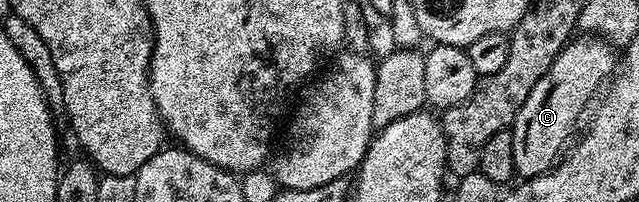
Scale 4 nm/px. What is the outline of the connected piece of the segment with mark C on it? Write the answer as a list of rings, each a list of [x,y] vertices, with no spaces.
[[[577,38],[566,43],[555,57],[551,69],[547,69],[547,73],[543,73],[543,77],[535,81],[535,89],[527,93],[527,101],[523,101],[523,109],[519,109],[513,122],[511,146],[515,169],[522,180],[534,179],[557,166],[566,150],[565,142],[568,141],[577,118],[584,113],[589,98],[602,90],[603,84],[612,76],[619,62],[614,48],[604,39]]]

